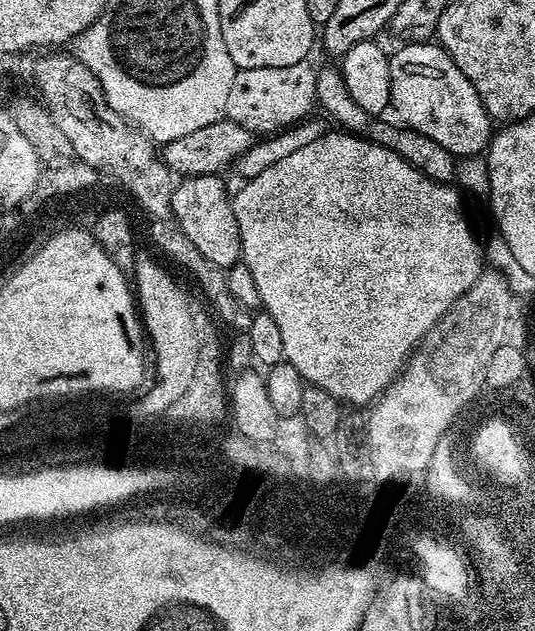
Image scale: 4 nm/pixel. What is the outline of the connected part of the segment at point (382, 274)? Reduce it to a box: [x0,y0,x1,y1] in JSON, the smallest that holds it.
[232,132,484,408]

